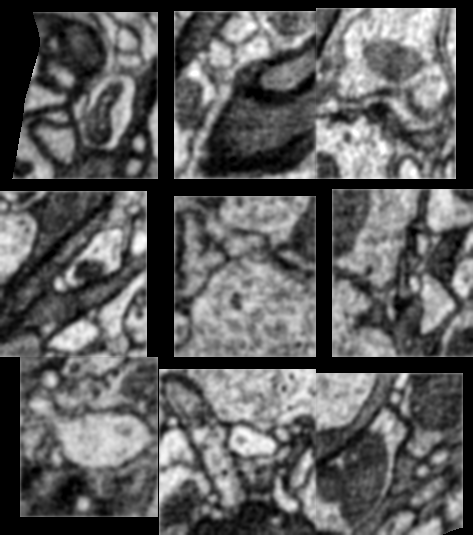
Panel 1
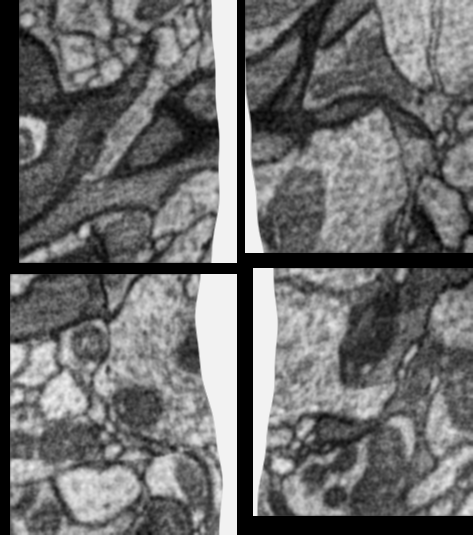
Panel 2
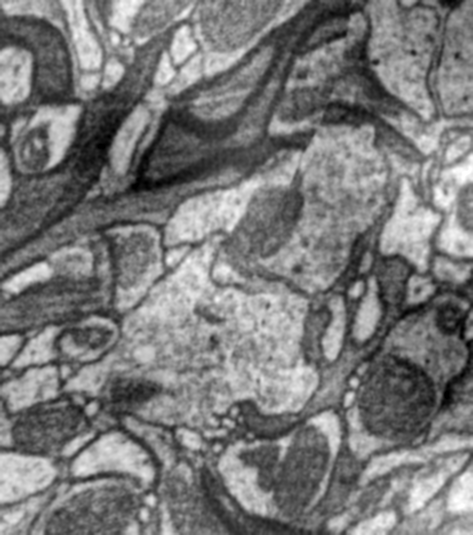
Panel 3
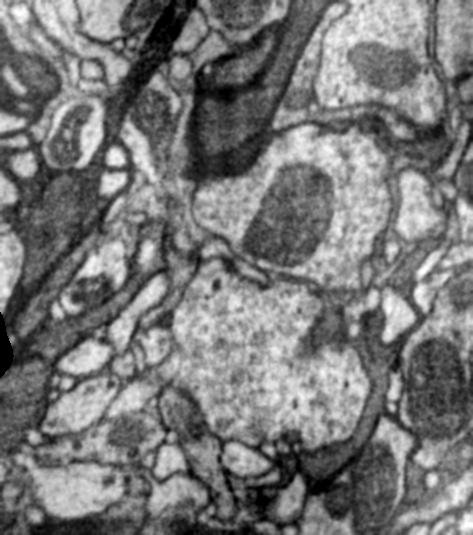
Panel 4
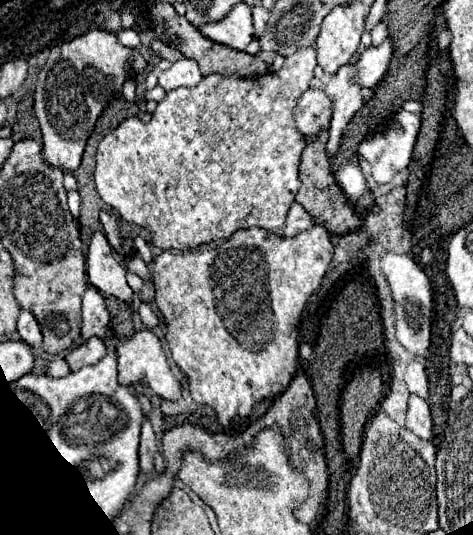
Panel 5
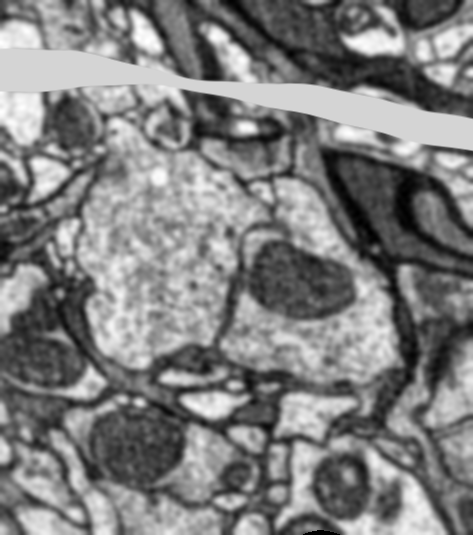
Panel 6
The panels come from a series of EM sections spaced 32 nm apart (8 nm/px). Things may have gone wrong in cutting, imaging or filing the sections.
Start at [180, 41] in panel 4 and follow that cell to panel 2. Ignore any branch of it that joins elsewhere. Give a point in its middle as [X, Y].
[188, 30]

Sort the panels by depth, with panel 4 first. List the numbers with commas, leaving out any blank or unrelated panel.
4, 1, 5, 6, 3, 2

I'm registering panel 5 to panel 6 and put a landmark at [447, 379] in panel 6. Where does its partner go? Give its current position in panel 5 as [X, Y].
[234, 476]

